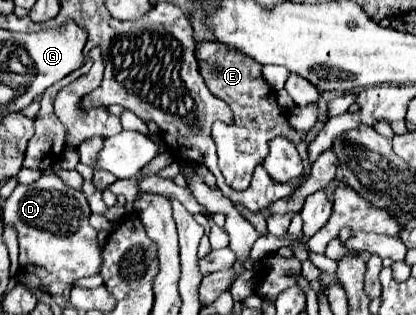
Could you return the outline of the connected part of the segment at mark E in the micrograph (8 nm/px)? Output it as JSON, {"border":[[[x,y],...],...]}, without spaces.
{"border":[[[199,41],[197,43],[197,59],[199,59],[199,71],[215,97],[229,103],[229,107],[235,113],[235,124],[227,125],[216,121],[212,126],[212,138],[219,155],[219,169],[227,181],[229,187],[243,191],[251,183],[253,169],[267,157],[269,147],[267,143],[277,137],[285,135],[293,143],[305,137],[305,131],[295,131],[287,125],[287,115],[281,109],[275,99],[273,89],[267,85],[267,81],[261,75],[261,65],[255,65],[251,57],[243,57],[243,53],[231,53],[231,49],[223,49],[217,41]]]}

